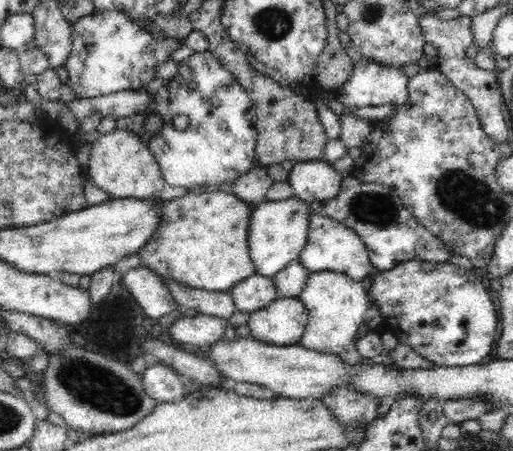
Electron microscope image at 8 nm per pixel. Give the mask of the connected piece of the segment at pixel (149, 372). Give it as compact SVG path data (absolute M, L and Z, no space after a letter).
M149 361L142 372L142 384L146 394L158 404L177 402L185 398L185 384L171 366Z

